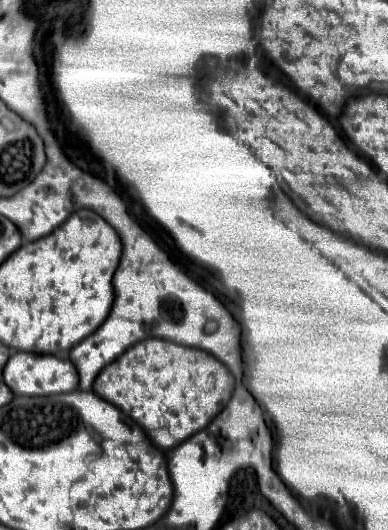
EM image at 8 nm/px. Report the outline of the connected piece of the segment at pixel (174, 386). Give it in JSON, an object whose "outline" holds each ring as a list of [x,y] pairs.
{"outline":[[[161,338],[137,342],[95,380],[95,392],[131,416],[163,450],[171,450],[205,428],[231,400],[233,374],[205,350],[187,348]]]}

